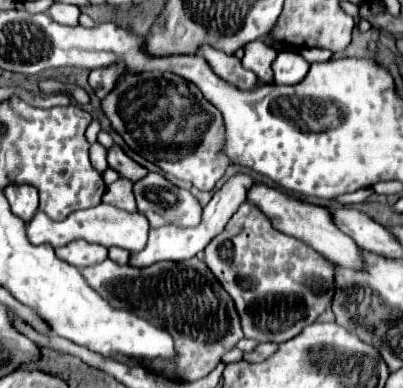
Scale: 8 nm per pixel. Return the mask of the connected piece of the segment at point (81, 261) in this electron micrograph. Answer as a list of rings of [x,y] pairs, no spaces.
[[[81,239],[71,241],[65,247],[55,247],[55,253],[57,253],[57,257],[65,259],[67,263],[71,263],[71,265],[75,265],[79,269],[101,263],[101,261],[107,259],[107,249],[105,247],[91,245],[91,243],[81,241]]]

